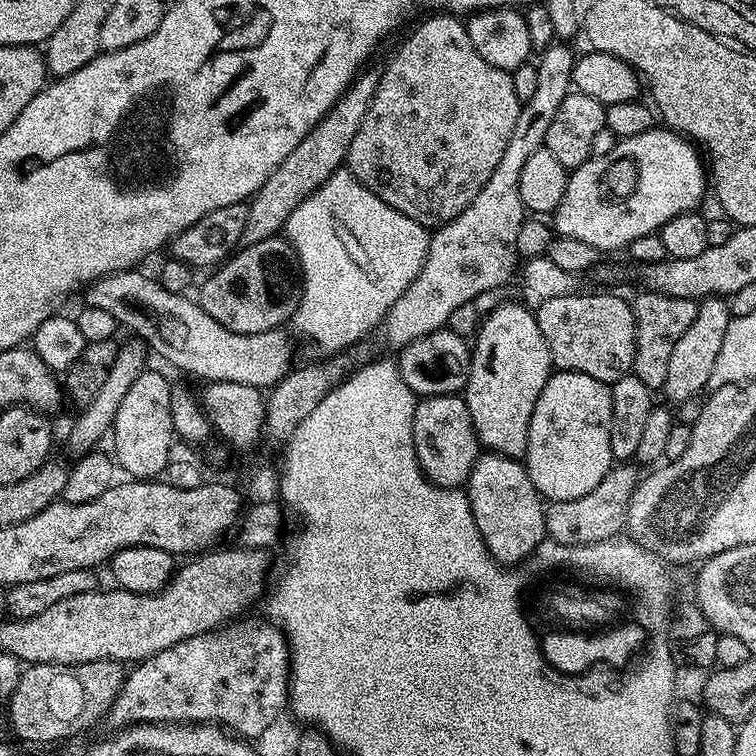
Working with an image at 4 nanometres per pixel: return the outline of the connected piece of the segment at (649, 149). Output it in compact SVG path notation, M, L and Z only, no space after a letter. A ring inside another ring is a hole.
M654 126L646 134L634 134L625 140L617 139L610 154L592 156L582 166L571 169L566 182L566 194L558 202L555 212L551 213L550 223L555 235L575 238L594 246L601 254L627 249L634 238L642 234L659 233L660 227L678 214L697 211L704 200L704 191L710 188L706 175L706 164L693 144L686 136L673 132L667 126Z

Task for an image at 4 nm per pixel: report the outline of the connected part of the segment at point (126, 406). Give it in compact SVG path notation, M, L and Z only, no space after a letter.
M145 370L138 374L133 386L122 399L114 418L110 441L116 447L114 459L132 478L156 478L167 469L172 452L174 433L170 422L170 394L173 385L160 372Z

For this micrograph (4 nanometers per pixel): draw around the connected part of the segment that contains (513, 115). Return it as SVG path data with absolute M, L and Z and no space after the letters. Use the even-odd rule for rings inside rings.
M432 14L429 16L432 17L422 21L405 38L404 45L393 54L392 61L382 68L377 89L374 90L373 98L369 102L369 109L366 110L365 117L362 118L358 134L350 143L346 168L347 171L354 174L354 178L359 184L366 186L374 194L378 194L378 198L382 198L382 202L386 202L394 210L406 214L406 218L414 218L414 222L418 222L423 228L435 230L448 224L454 218L458 218L458 214L462 214L462 210L466 210L466 206L470 206L470 202L474 202L474 198L478 198L478 190L482 190L482 186L486 186L490 174L494 174L494 166L498 166L498 161L502 159L502 154L506 151L506 145L510 143L510 134L514 134L514 122L518 122L522 101L518 98L518 94L514 94L512 73L498 70L498 66L490 66L490 62L486 62L486 58L482 58L482 54L478 54L478 50L474 50L474 42L470 42L470 34L465 21L459 15Z

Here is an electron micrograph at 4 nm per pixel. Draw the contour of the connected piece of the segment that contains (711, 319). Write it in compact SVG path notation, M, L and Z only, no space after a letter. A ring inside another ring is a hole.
M710 296L707 300L697 303L694 322L690 322L686 334L678 338L674 351L670 354L670 363L666 369L666 382L662 389L667 403L678 406L682 402L699 397L708 388L710 373L714 371L714 362L718 353L722 351L722 338L726 338L728 324L733 320L733 315L728 311L727 299Z

